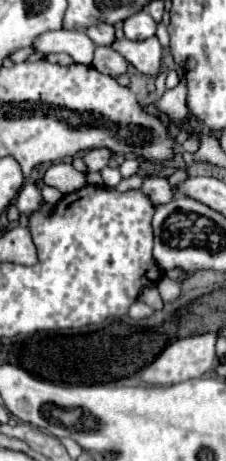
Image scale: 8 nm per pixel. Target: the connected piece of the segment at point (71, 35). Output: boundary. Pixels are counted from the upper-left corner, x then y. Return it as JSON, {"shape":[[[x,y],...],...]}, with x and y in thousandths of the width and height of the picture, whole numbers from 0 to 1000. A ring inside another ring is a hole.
{"shape":[[[248,65],[186,74],[150,95],[159,113],[221,117],[221,113],[292,113],[345,139],[407,139],[425,95],[389,82],[372,65]]]}

